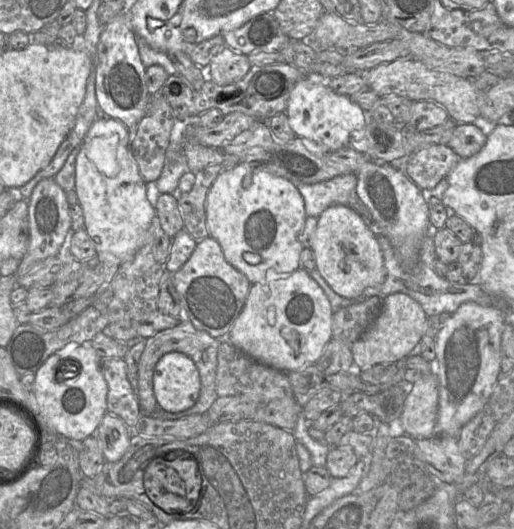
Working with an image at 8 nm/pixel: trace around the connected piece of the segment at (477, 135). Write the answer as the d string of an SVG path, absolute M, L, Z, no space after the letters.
M478 120L473 124L457 124L447 145L460 159L466 159L480 152L486 140L482 120Z

